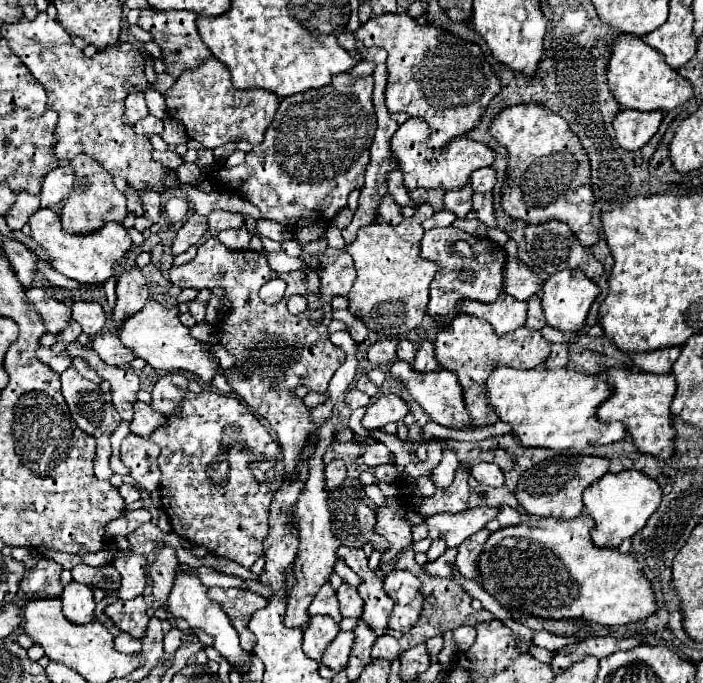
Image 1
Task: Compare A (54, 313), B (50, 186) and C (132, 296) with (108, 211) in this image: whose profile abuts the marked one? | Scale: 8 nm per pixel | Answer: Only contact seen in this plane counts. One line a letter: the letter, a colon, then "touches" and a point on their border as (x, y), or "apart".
A: apart
B: touches (74, 174)
C: apart

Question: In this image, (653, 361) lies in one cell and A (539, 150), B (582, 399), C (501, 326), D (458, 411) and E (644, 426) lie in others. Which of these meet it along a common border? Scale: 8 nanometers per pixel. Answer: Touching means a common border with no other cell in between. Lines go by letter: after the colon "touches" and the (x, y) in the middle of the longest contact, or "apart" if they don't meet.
A: apart
B: apart
C: apart
D: apart
E: touches (653, 373)

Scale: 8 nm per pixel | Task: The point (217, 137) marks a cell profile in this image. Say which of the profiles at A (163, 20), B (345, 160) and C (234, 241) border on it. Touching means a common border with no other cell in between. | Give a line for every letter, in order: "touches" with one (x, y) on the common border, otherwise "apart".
A: touches (193, 67)
B: touches (268, 126)
C: apart

